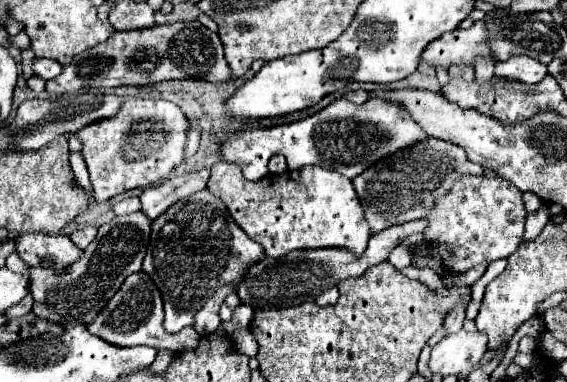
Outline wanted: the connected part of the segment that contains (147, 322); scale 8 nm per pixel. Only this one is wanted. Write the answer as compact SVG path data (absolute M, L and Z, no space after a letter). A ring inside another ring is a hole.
M140 271L128 275L128 281L120 287L120 293L108 301L108 305L102 309L102 313L96 317L92 325L88 325L90 333L96 333L98 337L104 337L112 345L120 347L134 347L134 345L150 345L154 349L170 349L174 353L190 351L198 347L200 335L193 328L185 328L178 333L166 333L162 327L164 321L164 309L162 309L162 295L158 287L150 281L150 277ZM146 291L148 291L148 303L146 303Z

